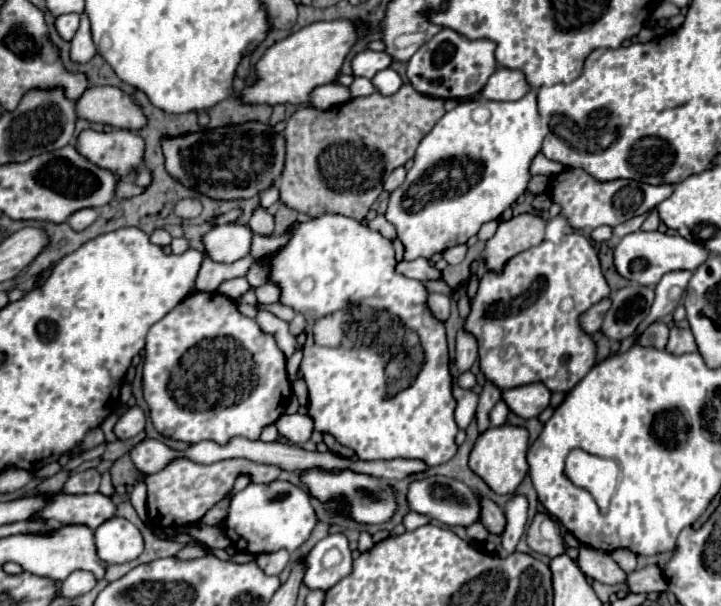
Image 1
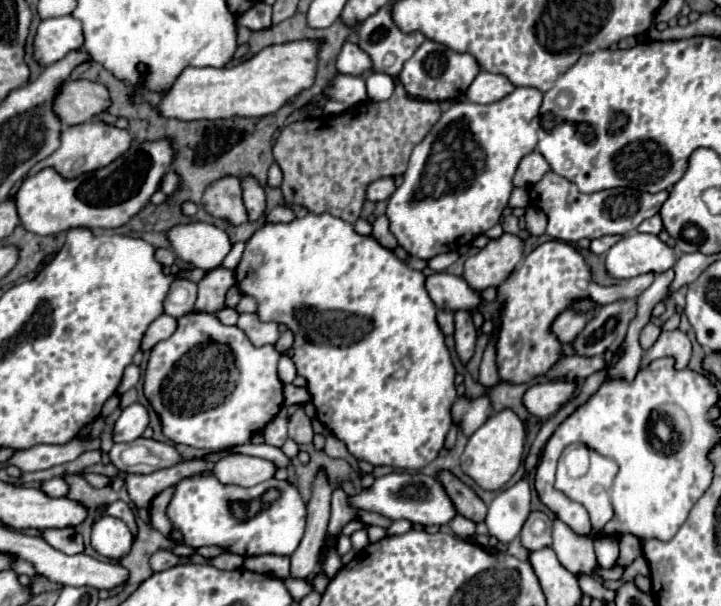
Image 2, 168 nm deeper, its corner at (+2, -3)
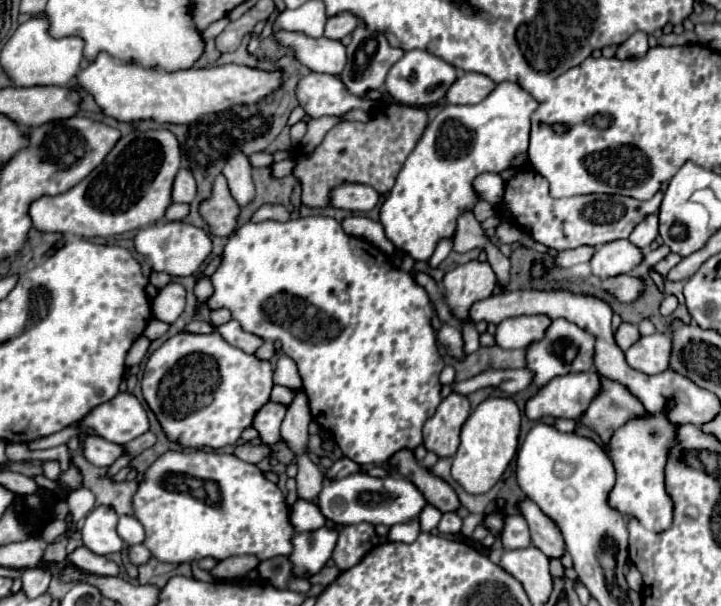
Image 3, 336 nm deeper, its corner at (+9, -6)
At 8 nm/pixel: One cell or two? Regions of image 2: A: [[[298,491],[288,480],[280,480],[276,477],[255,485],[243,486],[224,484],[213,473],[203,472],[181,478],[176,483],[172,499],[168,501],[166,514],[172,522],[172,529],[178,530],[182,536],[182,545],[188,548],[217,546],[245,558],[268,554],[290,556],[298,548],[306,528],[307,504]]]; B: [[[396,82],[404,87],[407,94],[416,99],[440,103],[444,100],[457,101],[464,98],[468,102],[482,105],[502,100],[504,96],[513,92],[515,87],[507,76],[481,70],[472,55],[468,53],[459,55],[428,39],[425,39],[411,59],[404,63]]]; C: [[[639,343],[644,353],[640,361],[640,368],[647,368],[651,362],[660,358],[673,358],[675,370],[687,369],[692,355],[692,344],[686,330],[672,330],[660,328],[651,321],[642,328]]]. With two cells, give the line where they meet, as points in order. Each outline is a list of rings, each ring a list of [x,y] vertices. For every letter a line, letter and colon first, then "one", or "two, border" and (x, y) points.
A: one
B: two, border (480, 69), (463, 91), (464, 97)
C: two, border (662, 328), (655, 340), (644, 352)

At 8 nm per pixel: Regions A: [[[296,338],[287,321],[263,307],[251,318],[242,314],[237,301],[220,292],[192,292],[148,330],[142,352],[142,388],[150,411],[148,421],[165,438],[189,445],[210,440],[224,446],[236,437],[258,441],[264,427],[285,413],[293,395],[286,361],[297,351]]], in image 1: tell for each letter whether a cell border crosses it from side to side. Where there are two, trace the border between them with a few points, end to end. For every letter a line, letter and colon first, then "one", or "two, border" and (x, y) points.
A: two, border (255, 318), (257, 324), (273, 337), (286, 358)

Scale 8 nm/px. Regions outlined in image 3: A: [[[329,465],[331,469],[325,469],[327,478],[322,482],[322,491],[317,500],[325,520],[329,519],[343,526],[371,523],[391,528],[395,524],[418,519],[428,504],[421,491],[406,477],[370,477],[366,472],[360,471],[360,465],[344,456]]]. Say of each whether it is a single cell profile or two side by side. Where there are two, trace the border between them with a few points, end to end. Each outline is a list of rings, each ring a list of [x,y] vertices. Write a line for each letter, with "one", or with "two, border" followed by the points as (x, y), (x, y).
A: two, border (360, 471), (352, 472), (338, 479), (327, 478)

